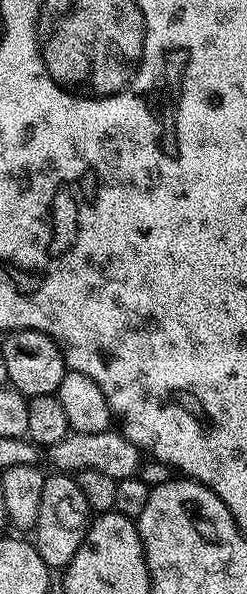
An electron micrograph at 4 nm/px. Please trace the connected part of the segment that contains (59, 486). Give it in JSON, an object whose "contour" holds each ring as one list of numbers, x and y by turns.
{"contour":[[51,474,44,479,41,486,41,506,37,509,37,522,33,529,33,543,37,554,52,570,62,570,67,563,81,550,81,542,85,542,87,525,91,523,93,513,89,502,85,502,85,494,81,494,81,486,77,486,74,475]]}

